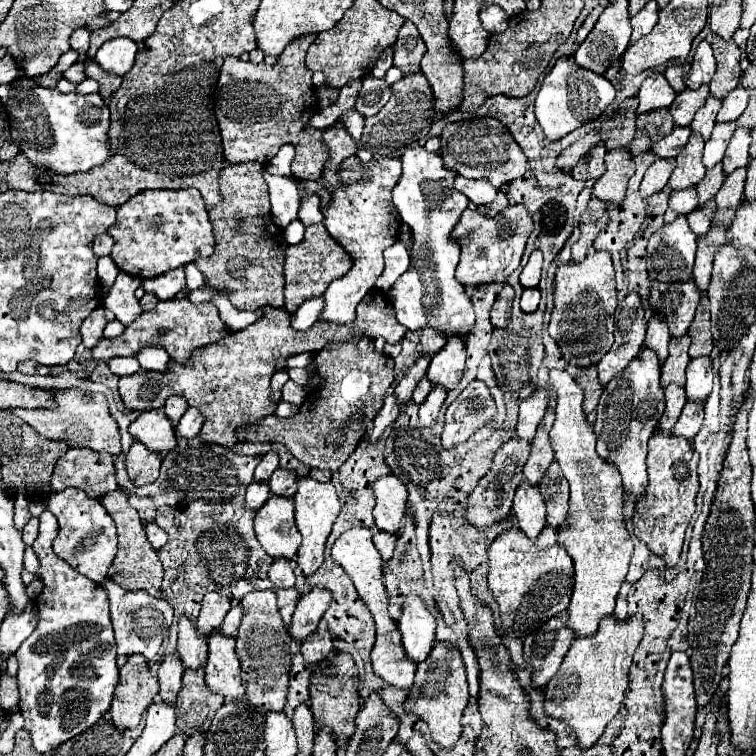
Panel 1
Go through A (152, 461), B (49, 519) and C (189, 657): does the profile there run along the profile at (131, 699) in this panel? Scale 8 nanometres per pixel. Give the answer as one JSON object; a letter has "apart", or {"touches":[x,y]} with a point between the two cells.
{"A":"apart","B":{"touches":[114,689]},"C":"apart"}

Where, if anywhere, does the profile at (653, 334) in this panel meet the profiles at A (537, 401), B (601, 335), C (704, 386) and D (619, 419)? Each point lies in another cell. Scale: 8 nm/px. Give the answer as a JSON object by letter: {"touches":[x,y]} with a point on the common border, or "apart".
{"A":"apart","B":"apart","C":"apart","D":{"touches":[655,353]}}

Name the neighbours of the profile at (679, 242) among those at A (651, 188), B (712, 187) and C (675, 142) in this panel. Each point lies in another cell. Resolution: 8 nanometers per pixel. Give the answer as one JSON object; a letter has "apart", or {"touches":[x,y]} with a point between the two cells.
{"A":"apart","B":"apart","C":"apart"}

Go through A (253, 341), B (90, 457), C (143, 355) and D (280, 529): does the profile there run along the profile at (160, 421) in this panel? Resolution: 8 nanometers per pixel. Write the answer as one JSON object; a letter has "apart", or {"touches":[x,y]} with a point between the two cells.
{"A":{"touches":[151,409]},"B":"apart","C":"apart","D":"apart"}

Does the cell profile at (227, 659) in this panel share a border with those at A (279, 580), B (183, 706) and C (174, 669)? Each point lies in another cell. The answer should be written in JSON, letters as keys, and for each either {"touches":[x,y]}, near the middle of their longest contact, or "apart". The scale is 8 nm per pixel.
{"A":"apart","B":{"touches":[209,686]},"C":"apart"}

